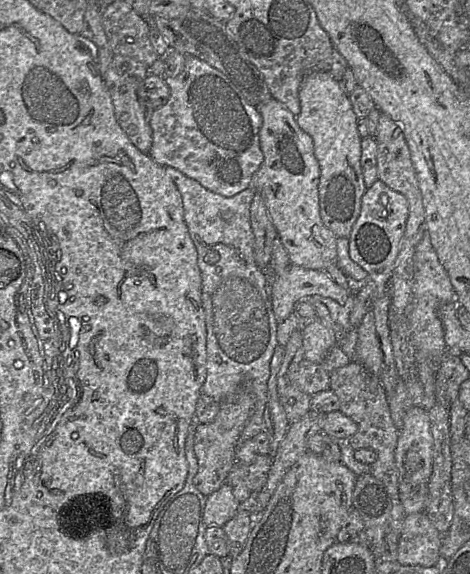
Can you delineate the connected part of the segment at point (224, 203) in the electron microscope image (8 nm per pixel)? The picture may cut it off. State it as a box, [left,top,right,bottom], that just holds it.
[164,167,278,447]

